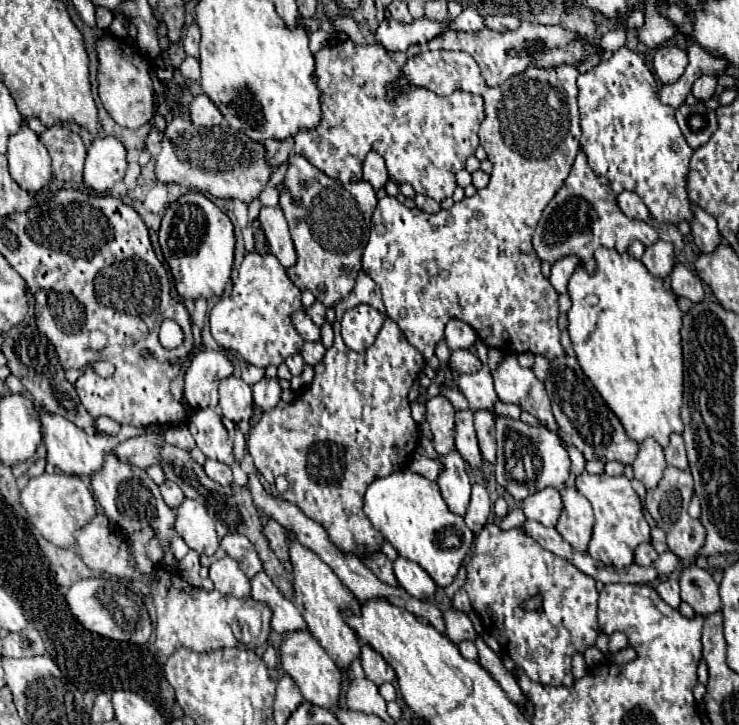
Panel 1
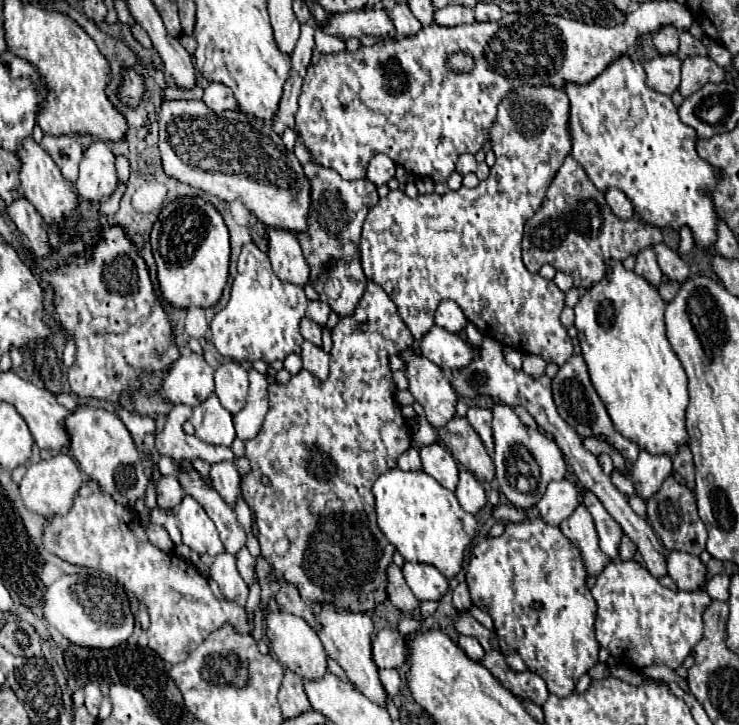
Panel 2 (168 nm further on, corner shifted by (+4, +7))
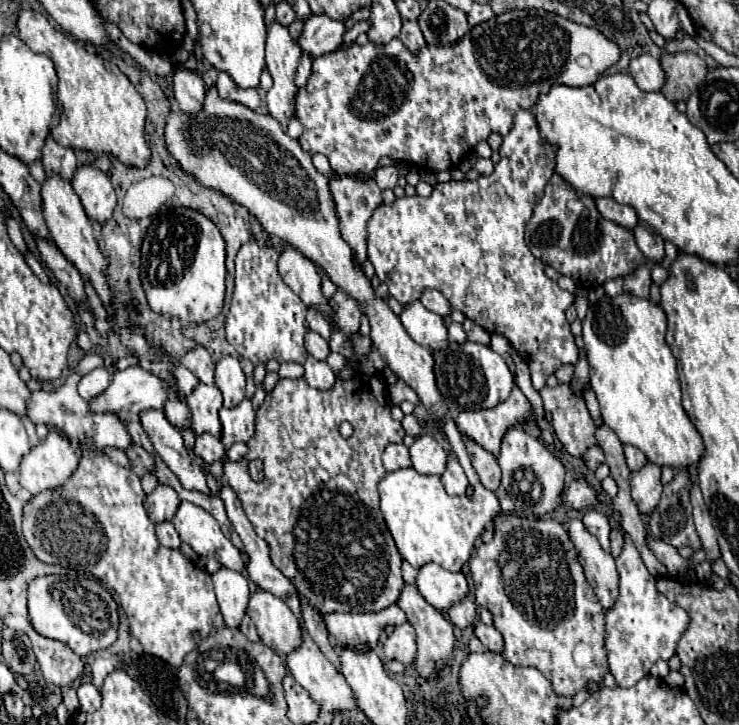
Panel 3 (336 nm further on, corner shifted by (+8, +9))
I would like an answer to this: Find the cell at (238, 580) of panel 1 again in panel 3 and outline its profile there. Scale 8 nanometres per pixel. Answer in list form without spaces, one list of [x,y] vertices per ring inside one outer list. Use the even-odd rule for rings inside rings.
[[[221,568],[213,574],[217,602],[227,628],[239,628],[249,602],[247,578],[229,568]]]

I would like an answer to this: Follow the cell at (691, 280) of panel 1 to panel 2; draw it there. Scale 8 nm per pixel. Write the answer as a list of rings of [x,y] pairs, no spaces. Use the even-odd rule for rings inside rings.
[[[657,244],[657,246],[653,246],[653,250],[657,250],[657,262],[669,280],[683,284],[689,278],[689,274],[691,274],[689,266],[679,258],[677,252],[667,248],[665,244]]]

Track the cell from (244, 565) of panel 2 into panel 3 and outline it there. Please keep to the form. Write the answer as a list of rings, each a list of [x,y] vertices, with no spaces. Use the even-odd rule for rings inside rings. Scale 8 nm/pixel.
[[[181,502],[171,522],[177,528],[181,540],[187,542],[199,556],[205,558],[213,556],[221,562],[221,566],[235,572],[245,570],[241,552],[221,532],[219,522],[201,506],[195,506],[191,502]]]

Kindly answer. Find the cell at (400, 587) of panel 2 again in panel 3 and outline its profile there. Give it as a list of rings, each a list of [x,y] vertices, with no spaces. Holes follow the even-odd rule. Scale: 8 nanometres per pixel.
[[[405,584],[397,604],[405,610],[409,624],[417,632],[417,658],[415,658],[415,672],[417,672],[417,676],[423,678],[423,680],[437,680],[437,672],[445,668],[445,664],[451,660],[451,654],[453,654],[455,636],[453,636],[451,622],[437,608],[427,604],[427,600],[419,594],[419,590],[415,586]]]

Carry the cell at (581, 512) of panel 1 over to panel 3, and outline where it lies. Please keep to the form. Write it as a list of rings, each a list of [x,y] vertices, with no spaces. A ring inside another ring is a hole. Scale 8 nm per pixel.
[[[581,520],[569,522],[569,536],[579,556],[585,560],[583,566],[587,582],[595,590],[595,596],[599,598],[601,606],[609,610],[619,596],[619,572],[615,568],[613,556],[601,550],[597,540],[585,530]]]

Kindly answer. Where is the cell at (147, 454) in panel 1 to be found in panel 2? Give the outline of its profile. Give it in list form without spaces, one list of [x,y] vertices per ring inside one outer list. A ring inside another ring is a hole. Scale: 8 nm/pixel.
[[[175,404],[167,416],[167,422],[161,430],[155,432],[155,448],[159,454],[169,456],[173,460],[195,460],[195,458],[203,458],[209,464],[215,462],[235,462],[235,454],[229,446],[209,446],[205,442],[201,442],[195,436],[187,436],[183,432],[183,422],[187,418],[191,418],[193,408],[185,406],[185,404]]]

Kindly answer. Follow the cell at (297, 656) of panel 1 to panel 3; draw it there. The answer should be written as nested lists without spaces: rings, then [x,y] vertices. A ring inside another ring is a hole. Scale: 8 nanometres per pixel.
[[[261,588],[253,592],[247,604],[247,614],[253,620],[261,642],[277,654],[285,656],[301,642],[301,626],[295,614],[289,610],[285,600],[271,592]]]

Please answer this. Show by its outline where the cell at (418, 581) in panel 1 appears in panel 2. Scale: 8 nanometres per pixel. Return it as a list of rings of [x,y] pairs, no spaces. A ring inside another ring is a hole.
[[[405,562],[403,564],[403,576],[407,580],[407,586],[415,594],[419,602],[425,600],[441,600],[449,588],[447,578],[433,566],[421,564],[421,562]]]

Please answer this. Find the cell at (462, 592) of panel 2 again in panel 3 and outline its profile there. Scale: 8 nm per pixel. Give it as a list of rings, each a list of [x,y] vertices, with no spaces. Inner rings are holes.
[[[465,598],[463,602],[451,606],[447,614],[449,614],[449,620],[451,620],[457,628],[465,630],[465,628],[473,626],[475,620],[477,620],[477,604],[475,604],[473,600]]]

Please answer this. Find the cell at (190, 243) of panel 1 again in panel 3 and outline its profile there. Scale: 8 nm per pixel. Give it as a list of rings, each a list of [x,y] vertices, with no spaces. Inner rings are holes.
[[[189,208],[159,212],[141,246],[141,284],[153,312],[179,320],[207,322],[221,314],[225,300],[225,242],[219,228],[203,214]]]

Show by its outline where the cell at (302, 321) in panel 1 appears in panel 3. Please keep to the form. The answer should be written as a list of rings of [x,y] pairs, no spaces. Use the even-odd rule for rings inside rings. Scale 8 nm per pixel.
[[[309,332],[305,336],[305,348],[317,360],[327,360],[329,356],[329,344],[321,336],[317,336],[317,332]]]

